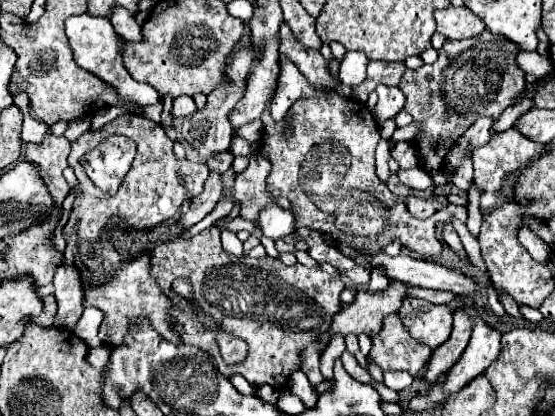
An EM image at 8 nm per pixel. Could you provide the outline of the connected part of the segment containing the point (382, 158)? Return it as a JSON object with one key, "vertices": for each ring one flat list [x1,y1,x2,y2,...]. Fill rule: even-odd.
{"vertices":[[380,140,376,146,376,168,378,168,378,176,386,182,390,176,388,170,388,160,390,160,390,140]]}

